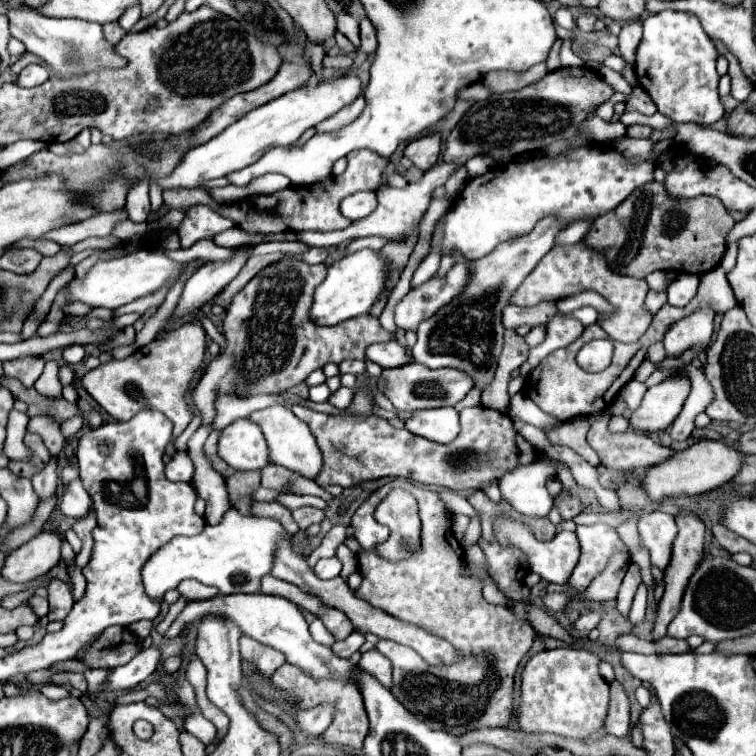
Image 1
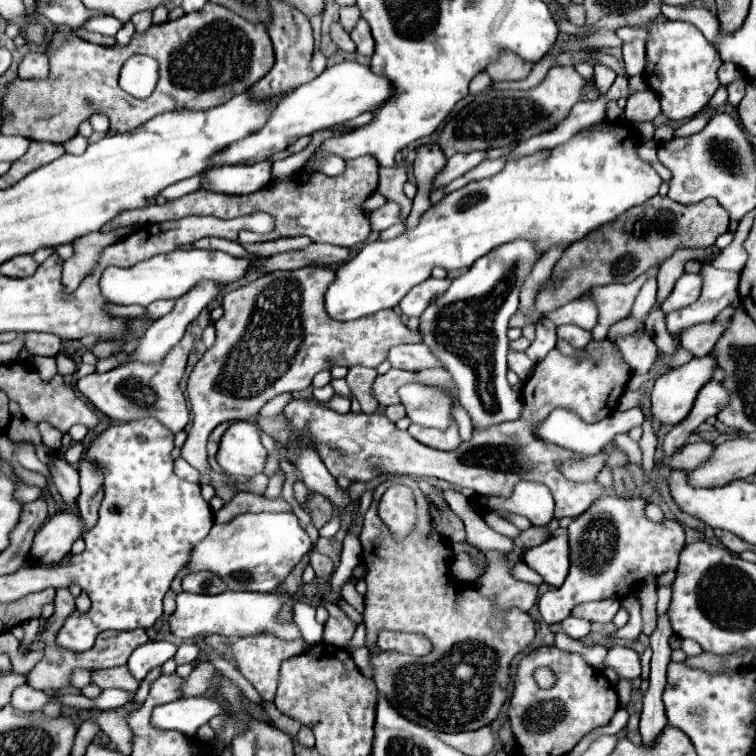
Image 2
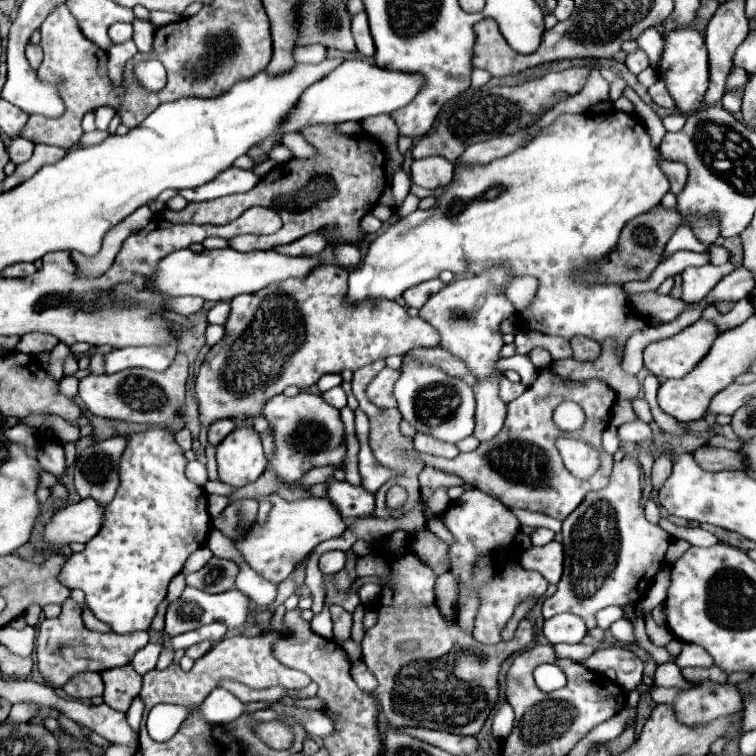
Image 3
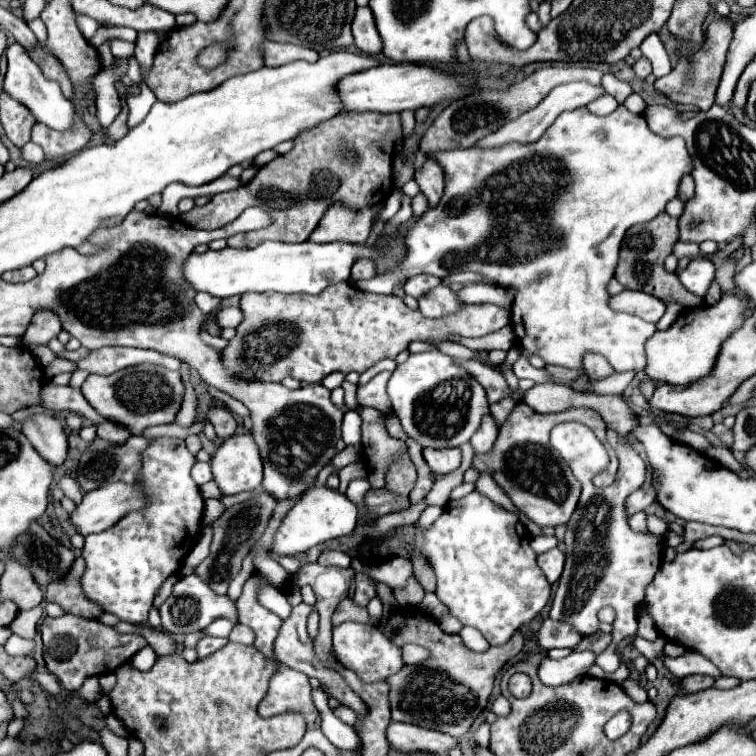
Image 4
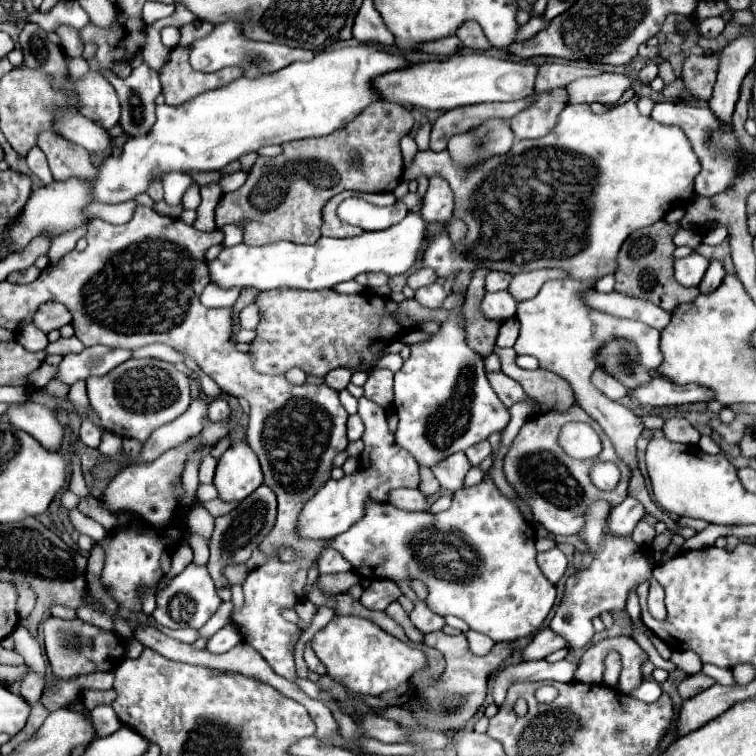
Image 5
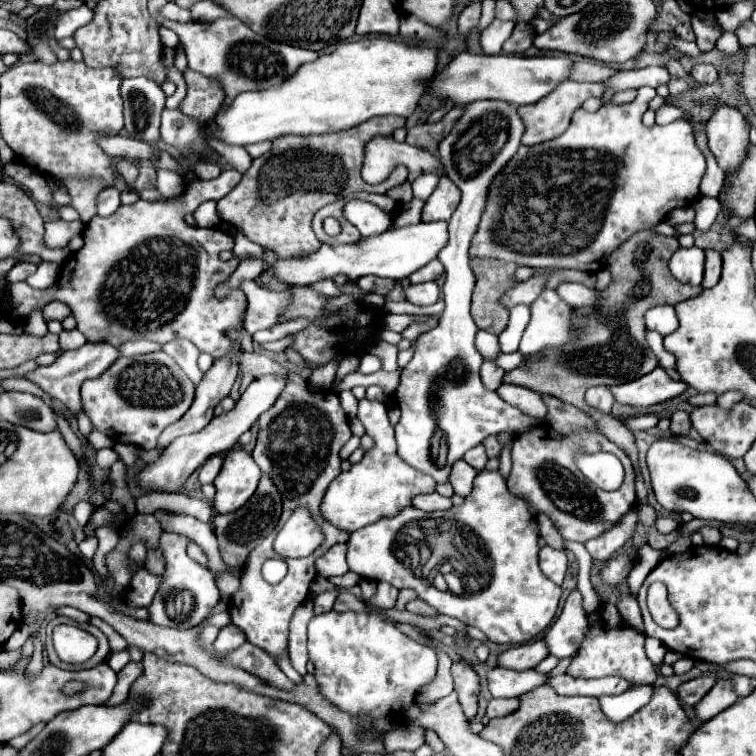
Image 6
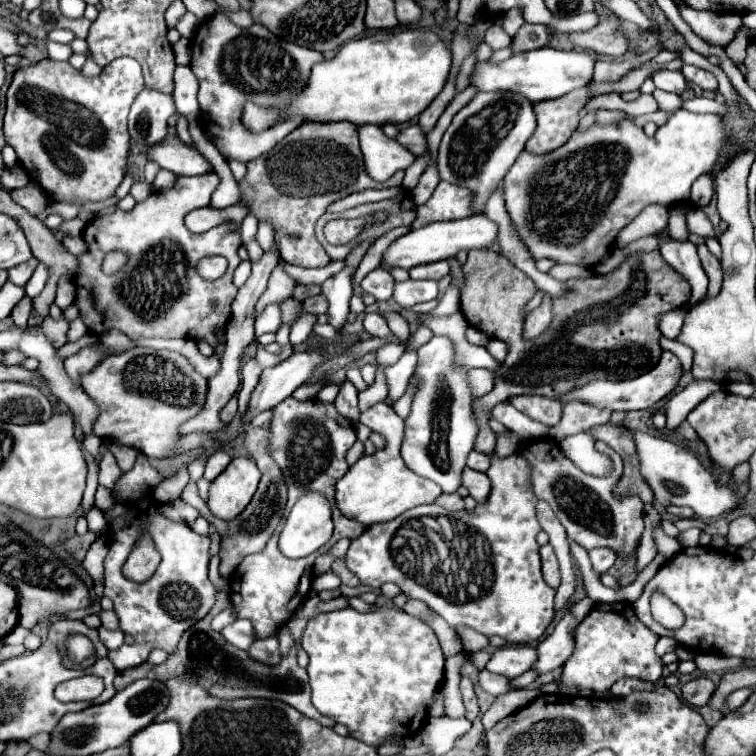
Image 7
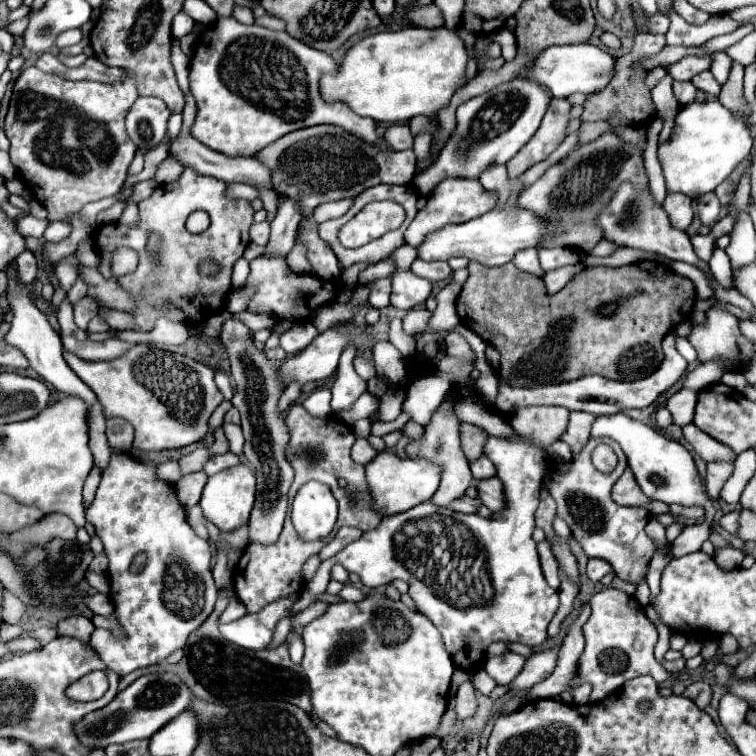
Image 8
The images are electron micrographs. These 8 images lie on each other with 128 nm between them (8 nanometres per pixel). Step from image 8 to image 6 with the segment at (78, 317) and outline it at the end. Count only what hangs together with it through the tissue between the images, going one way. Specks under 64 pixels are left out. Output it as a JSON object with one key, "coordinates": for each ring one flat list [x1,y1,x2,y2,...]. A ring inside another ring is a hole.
{"coordinates":[[62,330,60,332,60,350,76,350,86,342,86,338,78,330]]}

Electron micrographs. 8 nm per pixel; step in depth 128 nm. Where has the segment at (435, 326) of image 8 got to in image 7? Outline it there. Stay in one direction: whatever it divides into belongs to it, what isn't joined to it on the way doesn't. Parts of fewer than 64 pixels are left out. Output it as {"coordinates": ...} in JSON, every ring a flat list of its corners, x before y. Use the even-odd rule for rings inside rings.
{"coordinates":[[420,326,420,328,414,332,414,336,408,340,408,342,410,342,410,350,418,350,422,344,426,344,426,342,430,340,430,336,432,336,432,330,428,330,426,326]]}

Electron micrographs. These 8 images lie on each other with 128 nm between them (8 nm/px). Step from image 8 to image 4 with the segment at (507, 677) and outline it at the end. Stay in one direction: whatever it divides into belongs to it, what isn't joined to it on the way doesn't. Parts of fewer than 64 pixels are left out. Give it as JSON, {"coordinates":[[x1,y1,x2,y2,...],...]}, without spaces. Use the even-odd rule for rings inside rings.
{"coordinates":[[544,620,542,628,538,630,538,644,544,650,552,648,576,648,576,644,582,640,580,632,572,628,570,624,560,624,554,620]]}

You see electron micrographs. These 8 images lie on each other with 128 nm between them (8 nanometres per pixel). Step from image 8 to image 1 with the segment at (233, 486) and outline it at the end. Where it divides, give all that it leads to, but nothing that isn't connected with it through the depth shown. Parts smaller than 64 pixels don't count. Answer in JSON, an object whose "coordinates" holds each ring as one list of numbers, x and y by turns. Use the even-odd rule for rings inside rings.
{"coordinates":[[238,418,226,426,218,440,218,456,234,470,260,470,268,464,268,446,260,426]]}

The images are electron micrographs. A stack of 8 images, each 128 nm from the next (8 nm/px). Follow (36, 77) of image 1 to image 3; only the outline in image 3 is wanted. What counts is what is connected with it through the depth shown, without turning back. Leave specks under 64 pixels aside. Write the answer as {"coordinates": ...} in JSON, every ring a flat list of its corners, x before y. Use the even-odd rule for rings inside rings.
{"coordinates":[[28,44,28,46,26,46,26,58,28,58,32,70,38,70,40,64,42,64,42,58,44,58,42,48,40,48,40,46,34,46,34,44]]}

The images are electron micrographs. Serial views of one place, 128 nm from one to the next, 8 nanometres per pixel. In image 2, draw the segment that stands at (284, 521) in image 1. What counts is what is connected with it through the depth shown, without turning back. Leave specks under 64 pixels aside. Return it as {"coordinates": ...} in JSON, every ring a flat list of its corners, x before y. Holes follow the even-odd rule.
{"coordinates":[[238,492,214,516,216,516,216,522,224,524,244,512,292,512,292,506,284,498,266,498,252,492]]}

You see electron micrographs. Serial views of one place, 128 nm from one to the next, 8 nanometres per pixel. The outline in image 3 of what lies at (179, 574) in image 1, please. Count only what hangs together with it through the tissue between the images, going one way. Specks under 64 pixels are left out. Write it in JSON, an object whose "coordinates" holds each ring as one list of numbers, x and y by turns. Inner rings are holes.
{"coordinates":[[270,494,256,500,271,502,270,516,266,518,264,524,254,522,252,528,242,538,234,540,234,546,252,570,262,574,272,584,284,582,292,574,292,570,300,564,300,560,304,560,320,542,336,538,346,530,346,524,338,510,322,497,306,497,289,502,282,500,280,496]]}

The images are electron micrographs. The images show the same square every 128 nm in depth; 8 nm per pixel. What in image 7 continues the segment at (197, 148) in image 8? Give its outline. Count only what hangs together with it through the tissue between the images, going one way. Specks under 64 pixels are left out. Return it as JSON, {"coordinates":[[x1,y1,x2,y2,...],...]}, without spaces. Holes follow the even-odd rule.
{"coordinates":[[166,138,160,144,150,146,146,150,146,158,160,164,160,168,174,172,176,176,196,176,212,170,200,152,184,146,178,138]]}

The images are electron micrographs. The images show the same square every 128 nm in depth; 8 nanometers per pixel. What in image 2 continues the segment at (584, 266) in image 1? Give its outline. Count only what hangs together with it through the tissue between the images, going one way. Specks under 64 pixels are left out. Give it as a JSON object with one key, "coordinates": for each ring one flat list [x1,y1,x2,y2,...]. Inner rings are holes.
{"coordinates":[[646,330,642,334,618,336,616,346,620,348,624,360,630,364,634,374,646,374,656,362,658,348]]}

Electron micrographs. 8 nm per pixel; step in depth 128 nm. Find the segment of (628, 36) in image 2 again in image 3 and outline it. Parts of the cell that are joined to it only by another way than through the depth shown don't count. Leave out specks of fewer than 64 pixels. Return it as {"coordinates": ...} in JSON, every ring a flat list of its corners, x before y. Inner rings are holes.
{"coordinates":[[648,28,648,30,644,30,644,32,636,38,636,44,648,54,652,68,656,68,656,66,658,66,658,58,660,58,660,54,662,54,662,46,664,46,664,40,662,40,660,32,658,32,656,28]]}

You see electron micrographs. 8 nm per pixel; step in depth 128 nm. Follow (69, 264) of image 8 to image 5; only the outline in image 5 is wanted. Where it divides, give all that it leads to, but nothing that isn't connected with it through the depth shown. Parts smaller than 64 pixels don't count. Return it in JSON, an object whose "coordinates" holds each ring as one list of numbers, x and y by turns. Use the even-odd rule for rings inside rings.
{"coordinates":[[46,302,46,304,42,304,36,310,36,316,34,316,32,322,34,322,34,326,38,330,48,334,52,330,58,330,58,328,70,324,70,320,72,320,72,316,70,316,70,312,62,304,58,304,58,302]]}

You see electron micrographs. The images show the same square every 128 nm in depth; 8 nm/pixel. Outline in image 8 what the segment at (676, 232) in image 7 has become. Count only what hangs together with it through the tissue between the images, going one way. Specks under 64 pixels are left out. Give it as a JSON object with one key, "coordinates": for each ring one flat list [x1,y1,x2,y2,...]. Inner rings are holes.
{"coordinates":[[668,194,664,200,664,210,670,218,670,224,678,230,686,230,692,224,692,200,684,194]]}

